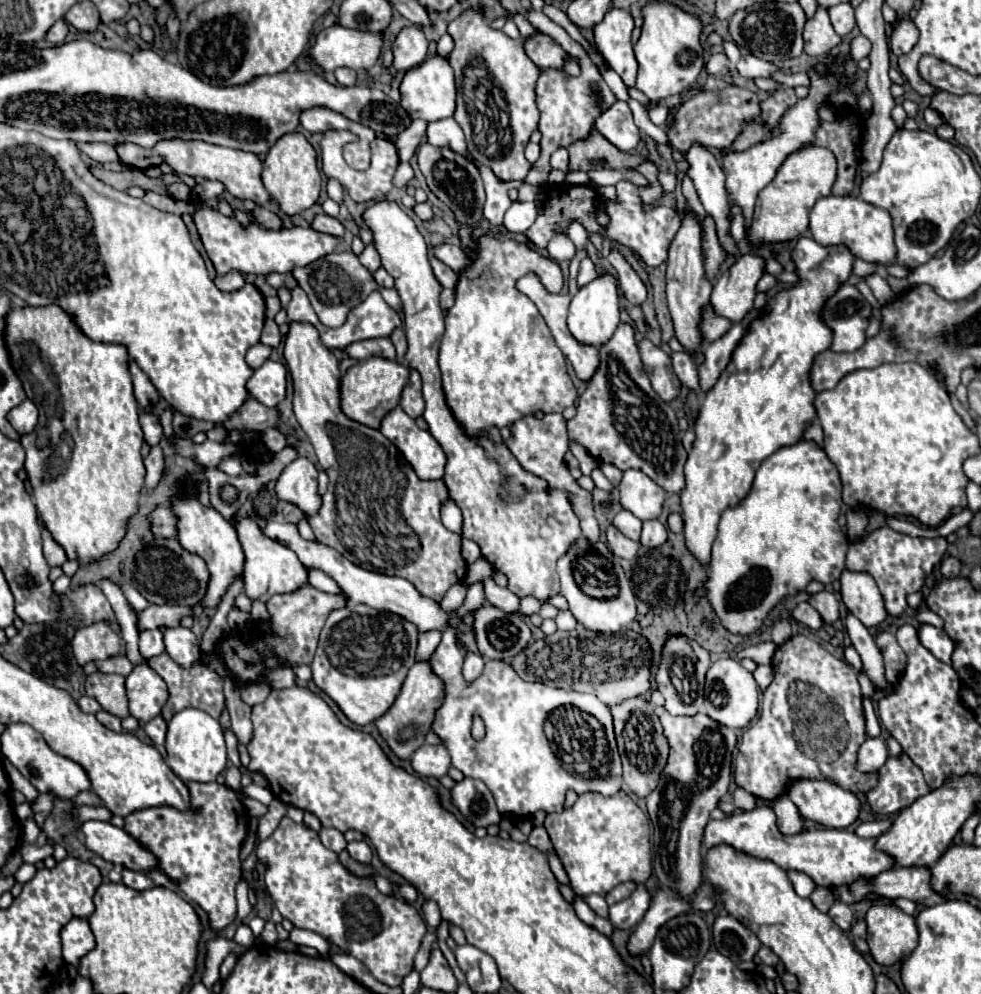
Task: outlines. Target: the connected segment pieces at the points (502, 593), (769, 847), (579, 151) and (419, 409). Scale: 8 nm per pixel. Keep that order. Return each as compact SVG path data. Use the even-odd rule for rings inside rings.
M486 579L486 581L484 581L484 591L486 591L486 599L488 599L494 607L498 607L498 609L502 609L502 611L506 611L506 613L516 613L516 611L518 611L520 599L518 599L518 595L514 595L510 589L498 587L492 579Z
M756 807L752 811L736 811L724 819L710 819L704 827L704 849L730 845L740 853L756 859L776 863L784 871L806 873L816 885L838 887L852 883L858 877L878 875L894 865L894 859L874 847L876 839L862 839L856 833L844 829L816 829L802 831L798 835L782 835L777 829L776 815L770 807Z
M596 127L594 131L590 131L590 139L578 139L578 143L572 143L568 151L570 151L570 169L580 171L592 169L594 161L598 161L602 167L608 169L632 169L642 161L642 157L638 155L618 151L618 147L614 147L604 135L600 135Z
M410 371L410 379L402 391L400 407L412 417L418 419L424 413L424 399L422 399L422 381L418 371Z

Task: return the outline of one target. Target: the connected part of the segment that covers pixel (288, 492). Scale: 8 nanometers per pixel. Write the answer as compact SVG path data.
M298 457L292 461L282 475L276 481L276 495L282 501L298 505L304 513L312 515L320 509L320 497L318 497L318 469L316 465L306 459Z

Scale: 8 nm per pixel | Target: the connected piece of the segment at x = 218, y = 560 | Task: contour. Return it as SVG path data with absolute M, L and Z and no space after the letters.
M174 495L174 497L170 497L170 509L174 509L174 515L178 519L176 521L176 527L178 527L176 537L182 543L182 547L186 551L202 557L208 565L210 585L208 585L206 597L202 599L202 605L216 607L220 603L220 597L224 595L226 587L232 583L232 579L236 575L242 575L244 553L242 553L238 535L236 535L234 527L230 523L226 523L226 519L218 511L214 511L212 507L204 507L198 499L182 499L182 497Z

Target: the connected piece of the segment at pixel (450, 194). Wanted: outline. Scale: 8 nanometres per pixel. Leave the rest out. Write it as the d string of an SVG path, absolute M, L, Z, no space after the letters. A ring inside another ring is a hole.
M422 143L418 149L418 167L426 177L426 183L430 191L448 205L456 219L460 221L460 239L462 239L462 249L472 255L474 251L474 241L470 239L470 231L482 221L482 207L484 207L484 185L480 179L480 171L476 165L466 159L464 155L458 155L456 151L450 151L450 147L434 147L430 143Z

